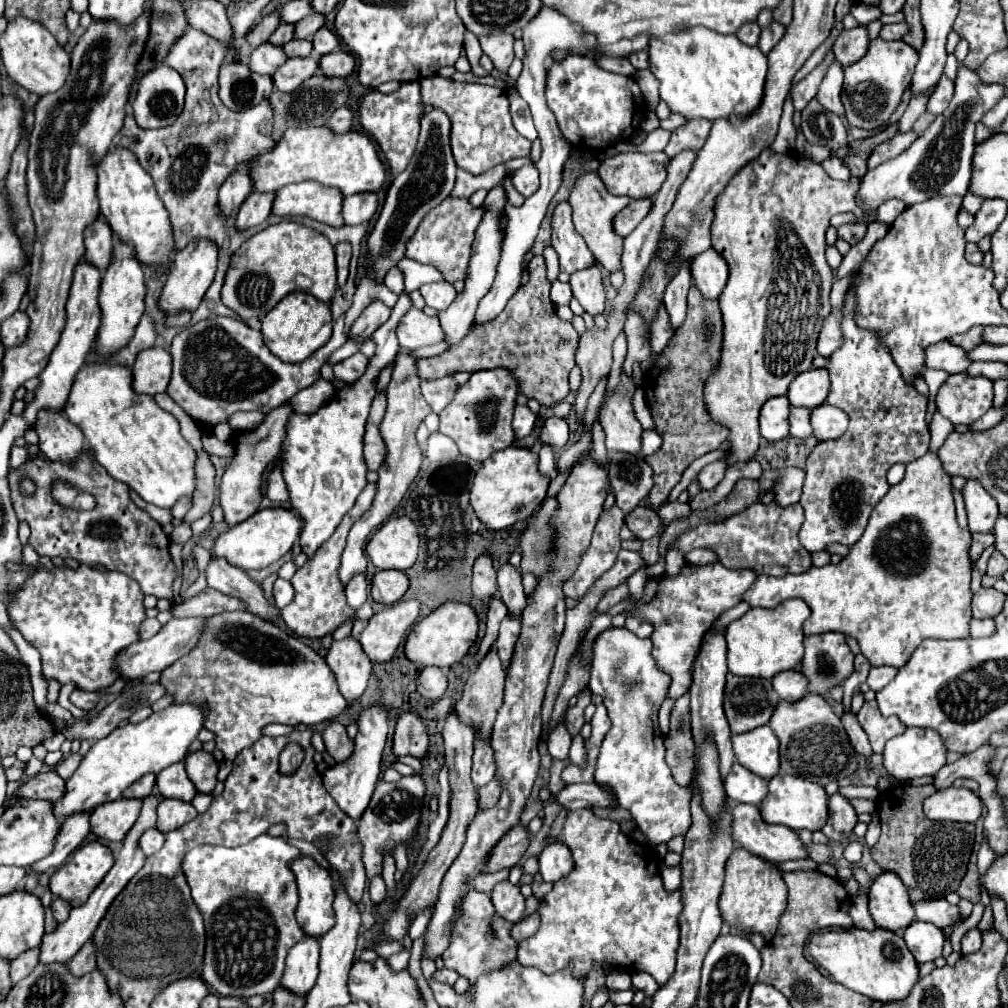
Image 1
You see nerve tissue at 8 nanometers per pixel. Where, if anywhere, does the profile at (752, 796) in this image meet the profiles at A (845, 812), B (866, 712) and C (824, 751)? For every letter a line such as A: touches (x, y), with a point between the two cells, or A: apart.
A: apart
B: apart
C: apart

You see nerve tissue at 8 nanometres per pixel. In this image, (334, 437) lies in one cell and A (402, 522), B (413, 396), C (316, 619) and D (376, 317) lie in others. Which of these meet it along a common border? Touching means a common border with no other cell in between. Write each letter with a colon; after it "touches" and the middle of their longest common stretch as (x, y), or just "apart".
A: apart
B: touches (395, 357)
C: touches (340, 520)
D: touches (382, 324)

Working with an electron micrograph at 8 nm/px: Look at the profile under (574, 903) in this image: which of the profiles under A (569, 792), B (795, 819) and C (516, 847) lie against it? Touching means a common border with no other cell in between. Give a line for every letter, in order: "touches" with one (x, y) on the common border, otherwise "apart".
A: touches (580, 808)
B: apart
C: apart

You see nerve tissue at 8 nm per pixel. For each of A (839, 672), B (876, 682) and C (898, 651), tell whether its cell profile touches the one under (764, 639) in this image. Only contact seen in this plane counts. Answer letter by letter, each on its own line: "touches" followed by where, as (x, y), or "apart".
A: touches (803, 649)
B: apart
C: touches (785, 601)

